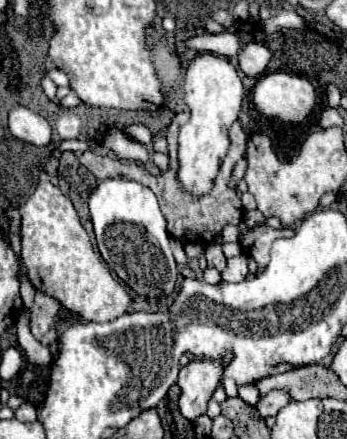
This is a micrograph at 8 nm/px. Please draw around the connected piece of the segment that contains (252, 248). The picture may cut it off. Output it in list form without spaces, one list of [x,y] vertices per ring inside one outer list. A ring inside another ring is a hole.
[[[264,224],[264,226],[254,226],[246,234],[242,234],[240,236],[240,246],[246,254],[250,254],[250,258],[254,258],[258,262],[258,268],[262,272],[270,262],[272,242],[278,240],[278,238],[290,238],[290,236],[294,236],[292,228],[274,230],[274,228]]]

